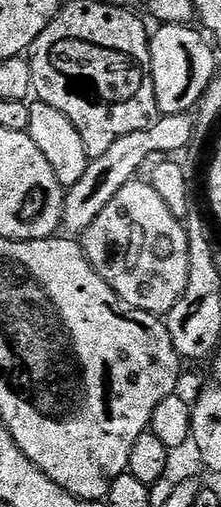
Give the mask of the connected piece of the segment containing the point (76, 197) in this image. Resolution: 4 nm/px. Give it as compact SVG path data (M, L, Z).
M194 114L164 115L148 131L129 133L129 137L121 137L121 141L113 141L113 146L108 151L91 160L81 181L66 188L63 197L62 230L75 237L82 236L83 232L89 229L89 225L93 225L93 221L101 217L101 209L105 209L105 205L109 205L109 201L117 197L117 193L126 183L132 182L138 176L135 174L143 166L146 168L156 157L171 157L174 156L171 155L174 151L185 150L190 145L195 131L197 132L197 119Z

